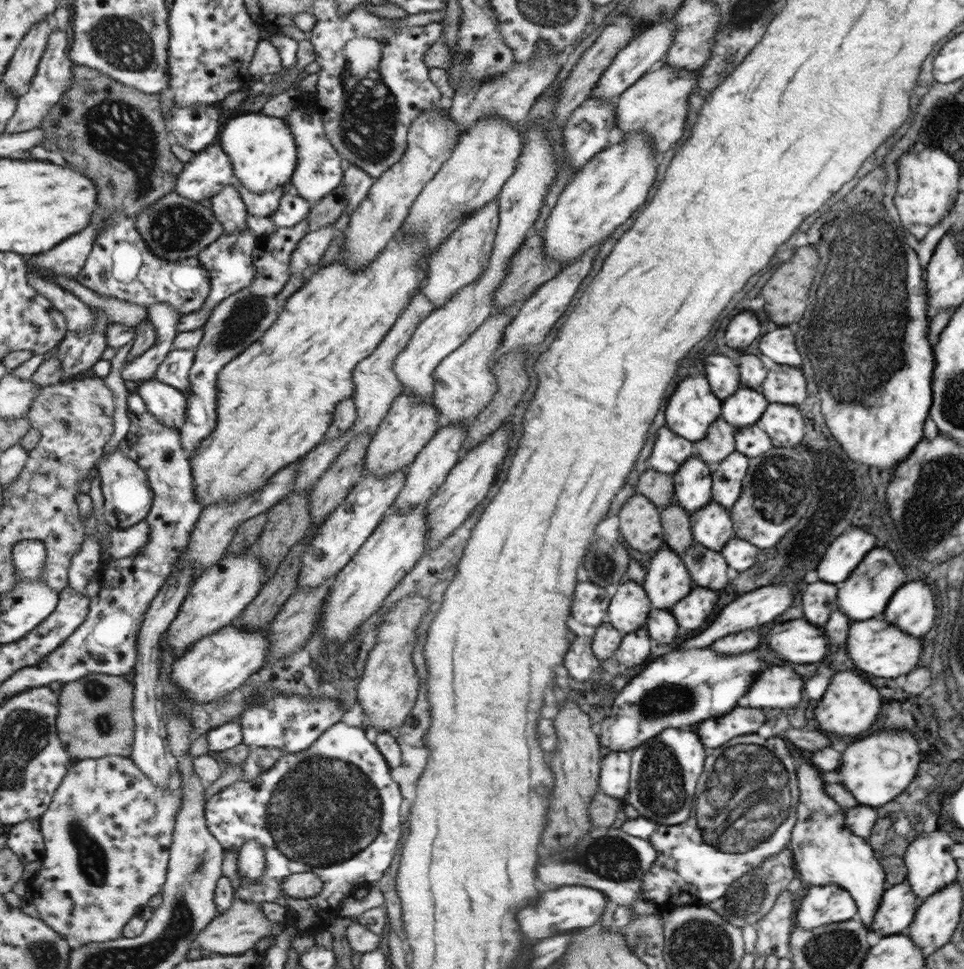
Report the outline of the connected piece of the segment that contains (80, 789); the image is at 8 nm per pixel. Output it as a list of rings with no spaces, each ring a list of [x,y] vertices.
[[[105,756],[99,759],[76,760],[71,770],[65,775],[64,782],[56,790],[48,811],[40,817],[40,827],[46,842],[46,856],[43,868],[35,876],[34,884],[40,895],[32,895],[29,902],[34,904],[38,917],[43,919],[51,928],[60,932],[63,937],[73,936],[80,945],[93,942],[109,942],[124,936],[124,928],[128,922],[138,914],[141,906],[149,904],[155,894],[164,891],[164,884],[168,882],[168,866],[172,854],[173,837],[176,830],[176,818],[180,806],[184,803],[184,790],[182,787],[174,791],[160,788],[133,762],[133,759],[124,756]]]

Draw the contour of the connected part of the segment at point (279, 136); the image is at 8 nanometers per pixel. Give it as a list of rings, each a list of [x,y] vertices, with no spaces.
[[[263,112],[239,115],[231,119],[221,132],[219,141],[223,144],[225,153],[233,160],[233,167],[236,170],[236,181],[244,184],[251,192],[269,192],[283,184],[291,182],[292,176],[298,166],[299,149],[296,145],[296,138],[289,122],[285,118],[269,117]]]

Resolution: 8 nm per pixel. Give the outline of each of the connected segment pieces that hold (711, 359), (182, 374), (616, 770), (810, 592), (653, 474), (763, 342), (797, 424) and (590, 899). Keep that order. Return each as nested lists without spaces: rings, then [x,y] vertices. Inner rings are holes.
[[[709,354],[705,356],[705,378],[711,386],[712,392],[722,401],[733,395],[739,386],[740,376],[737,367],[731,364],[731,358],[726,354]]]
[[[173,349],[157,369],[156,379],[190,393],[190,371],[194,365],[196,350]]]
[[[629,750],[607,752],[600,772],[601,793],[613,798],[624,799],[629,784],[629,771]]]
[[[817,581],[803,588],[801,606],[803,617],[817,626],[822,626],[835,610],[838,586]]]
[[[647,468],[638,478],[635,486],[635,494],[648,497],[657,507],[671,504],[673,498],[673,486],[668,474],[657,472],[653,468]]]
[[[777,328],[773,332],[763,334],[757,344],[761,357],[768,363],[799,366],[799,354],[795,350],[793,334],[789,328]]]
[[[767,403],[755,421],[770,438],[773,447],[793,446],[803,438],[803,417],[795,405]]]
[[[584,885],[561,886],[551,892],[541,894],[541,904],[533,904],[533,908],[525,908],[525,912],[517,912],[517,920],[521,920],[521,928],[525,928],[525,938],[541,940],[555,936],[569,928],[587,928],[595,924],[599,918],[607,896],[599,889],[587,888]]]

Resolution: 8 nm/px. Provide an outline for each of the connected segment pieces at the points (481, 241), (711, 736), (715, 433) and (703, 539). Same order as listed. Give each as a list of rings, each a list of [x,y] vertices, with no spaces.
[[[497,199],[485,203],[477,212],[463,220],[464,223],[440,244],[439,250],[427,262],[428,274],[424,286],[419,292],[428,297],[434,308],[443,307],[451,296],[455,296],[461,288],[475,282],[489,264],[496,232],[499,228],[499,204]]]
[[[733,708],[725,716],[711,718],[699,723],[696,735],[707,748],[717,748],[723,742],[741,736],[753,734],[765,722],[765,712],[761,708]]]
[[[720,416],[717,418],[717,424],[709,428],[709,436],[704,437],[705,440],[695,442],[695,454],[705,464],[715,466],[735,451],[735,428]]]
[[[715,501],[701,507],[701,512],[690,514],[693,536],[705,548],[719,551],[735,534],[728,508]]]

